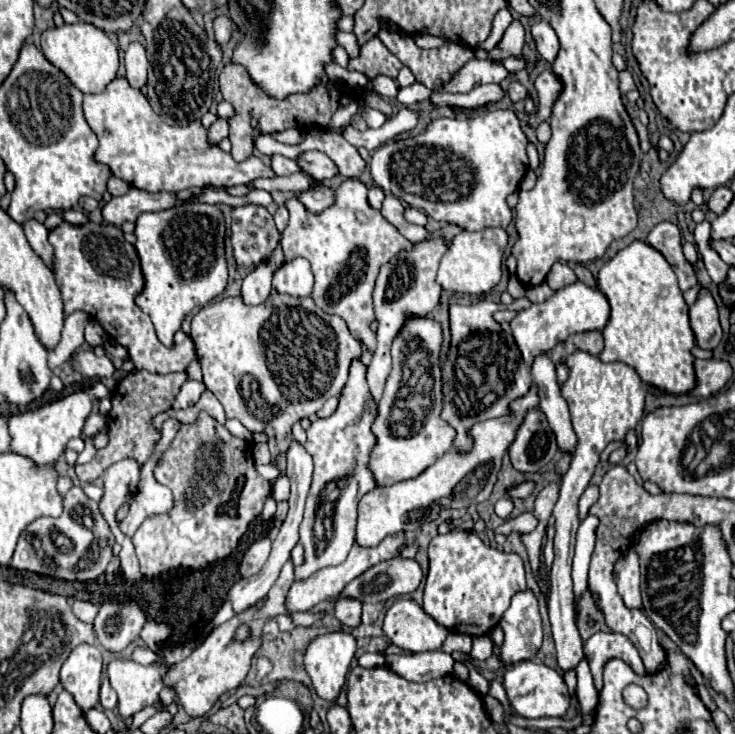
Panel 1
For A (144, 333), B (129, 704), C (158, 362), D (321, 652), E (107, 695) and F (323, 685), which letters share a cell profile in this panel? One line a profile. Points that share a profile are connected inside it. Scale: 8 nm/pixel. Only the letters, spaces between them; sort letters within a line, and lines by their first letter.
A C
B
D F
E

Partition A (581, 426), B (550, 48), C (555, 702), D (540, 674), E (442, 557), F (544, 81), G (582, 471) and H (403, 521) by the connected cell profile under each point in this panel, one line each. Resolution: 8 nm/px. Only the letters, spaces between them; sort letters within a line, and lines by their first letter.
A G
B
C D
E
F
H

